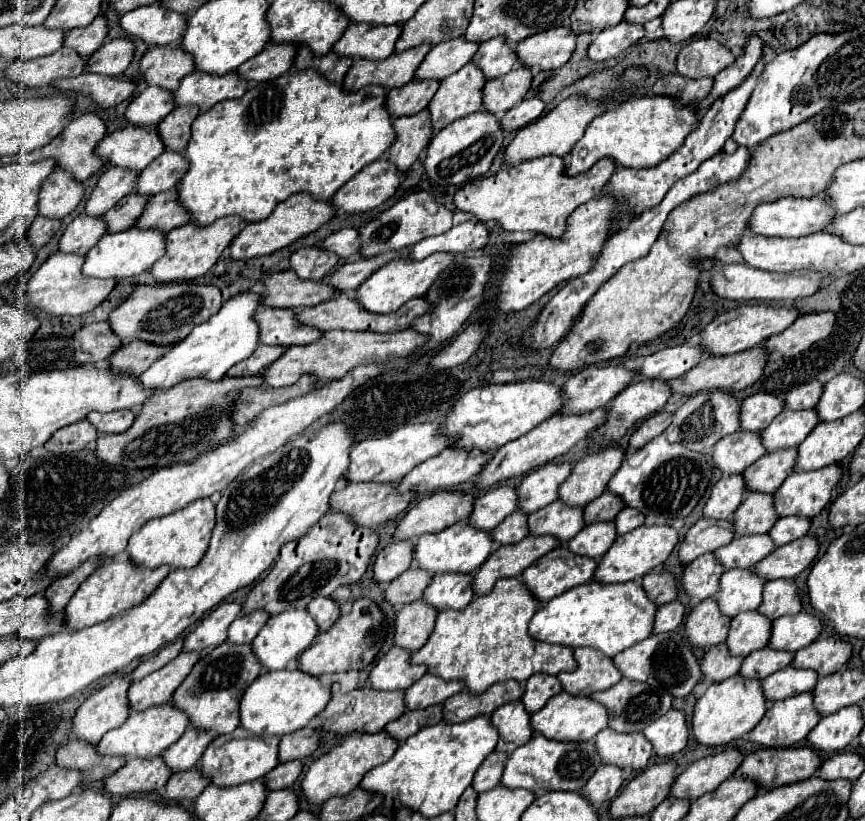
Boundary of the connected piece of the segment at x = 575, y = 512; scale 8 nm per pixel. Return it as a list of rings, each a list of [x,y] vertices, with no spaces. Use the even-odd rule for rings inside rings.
[[[555,501],[527,519],[529,535],[551,535],[565,545],[571,537],[575,537],[583,527],[583,507],[567,507],[561,501]]]

